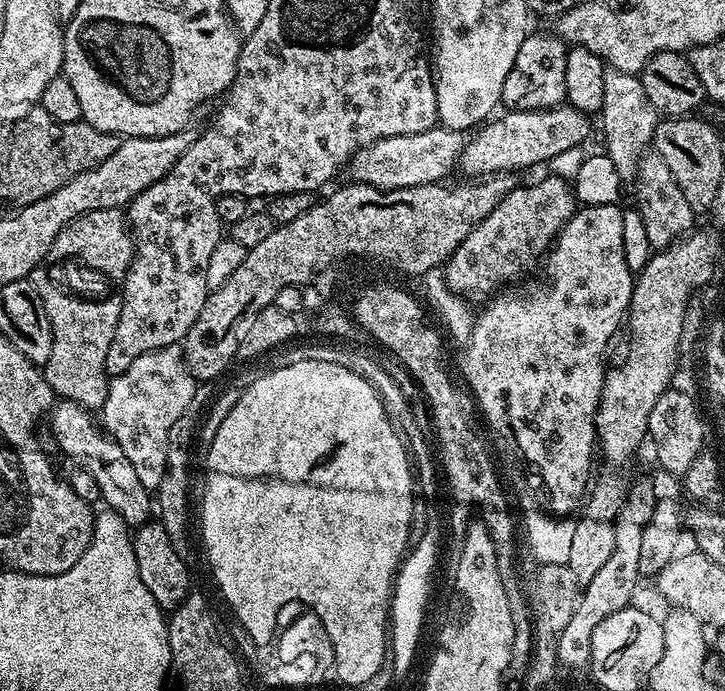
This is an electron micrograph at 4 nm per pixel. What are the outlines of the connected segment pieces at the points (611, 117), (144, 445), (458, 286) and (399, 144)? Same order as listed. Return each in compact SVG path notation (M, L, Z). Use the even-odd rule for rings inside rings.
M611 66L605 67L606 98L602 102L598 119L604 123L604 144L606 155L614 162L614 170L618 170L621 181L632 182L636 179L636 166L640 157L649 151L652 135L656 133L658 114L654 106L650 106L650 98L646 98L646 90L642 90L639 75L623 72Z
M171 344L165 348L154 350L150 354L142 354L142 358L134 358L130 362L130 370L111 377L108 381L108 393L102 409L102 424L109 436L122 446L122 454L130 458L130 466L138 473L138 482L150 490L159 488L165 472L168 470L168 439L170 426L178 422L178 418L193 404L194 390L198 381L188 370L184 362L184 349L180 344Z
M548 174L545 180L537 184L517 186L512 192L502 198L500 204L482 218L479 224L466 234L466 238L455 248L446 261L443 269L444 283L447 290L455 293L465 301L480 300L484 302L493 294L501 291L505 286L521 279L520 272L524 272L536 259L543 257L548 249L556 242L556 237L566 226L568 219L578 210L578 201L573 185L567 179L555 174Z
M437 126L430 130L422 130L418 134L402 134L376 140L372 144L357 150L352 159L346 165L346 172L349 172L351 179L358 184L369 184L375 188L386 190L398 190L399 188L413 188L423 184L441 183L460 163L460 155L464 153L466 143L465 133L455 132L443 126Z

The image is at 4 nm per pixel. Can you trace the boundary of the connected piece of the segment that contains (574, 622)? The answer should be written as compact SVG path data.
M640 480L627 489L624 505L614 526L614 546L610 559L602 565L602 570L594 574L589 584L583 585L580 601L576 603L574 615L557 638L556 657L565 668L587 669L592 663L592 635L598 630L598 622L610 618L618 610L629 607L633 603L632 595L636 592L636 583L642 580L638 570L638 557L642 555L642 530L646 530L646 522L650 522L650 514L658 506L656 492L648 480Z

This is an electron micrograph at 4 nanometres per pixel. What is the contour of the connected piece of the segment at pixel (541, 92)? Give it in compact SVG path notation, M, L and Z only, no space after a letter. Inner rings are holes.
M529 34L521 39L518 58L512 60L510 74L504 76L498 100L505 109L542 110L556 108L566 101L566 54L569 45L559 35L535 36Z

